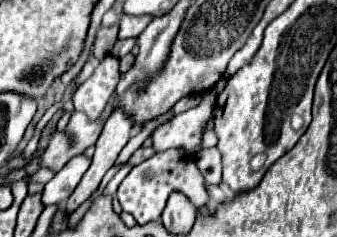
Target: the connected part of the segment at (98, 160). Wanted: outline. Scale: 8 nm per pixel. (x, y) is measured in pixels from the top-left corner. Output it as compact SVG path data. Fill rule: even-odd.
M113 111L109 115L109 119L103 127L103 133L97 139L91 167L83 175L83 179L77 185L77 189L73 191L73 195L65 201L65 205L61 205L65 215L71 215L81 203L85 203L93 195L93 191L99 187L103 175L113 167L117 155L127 145L129 137L131 137L131 129L133 129L131 119L123 111Z

